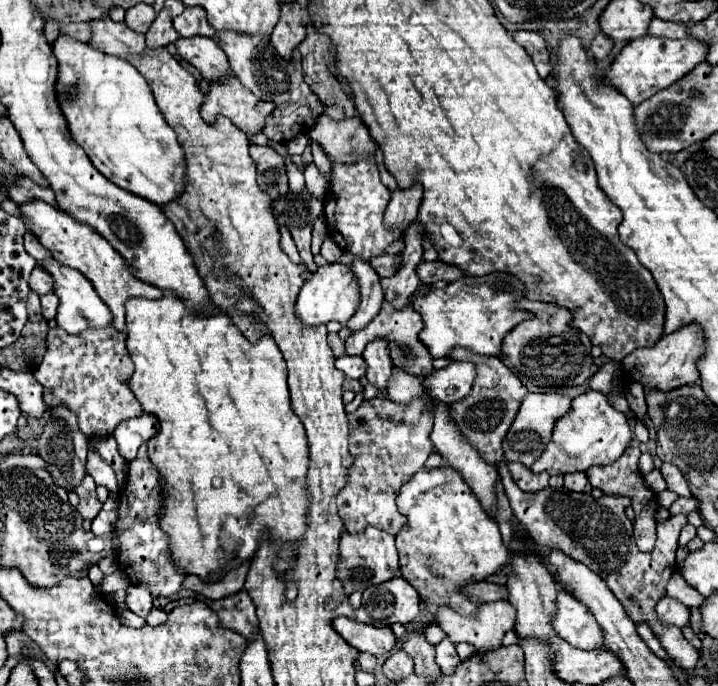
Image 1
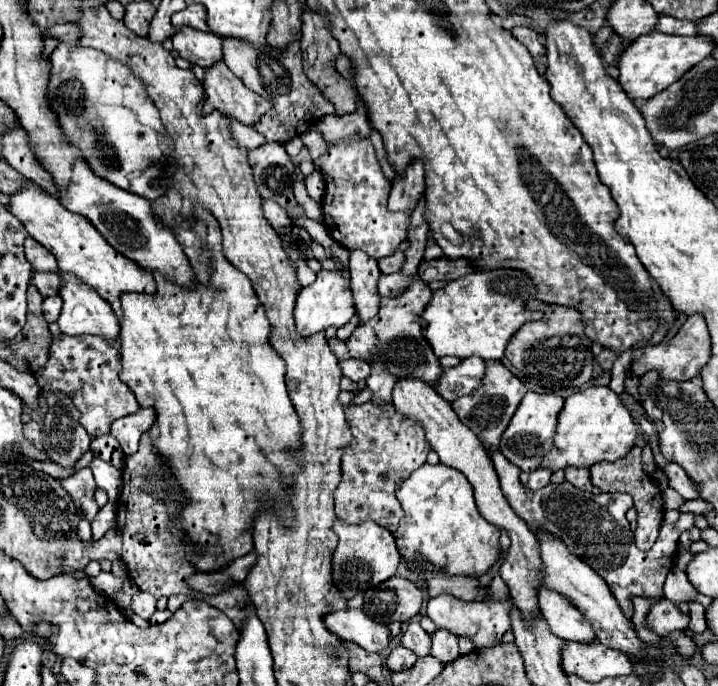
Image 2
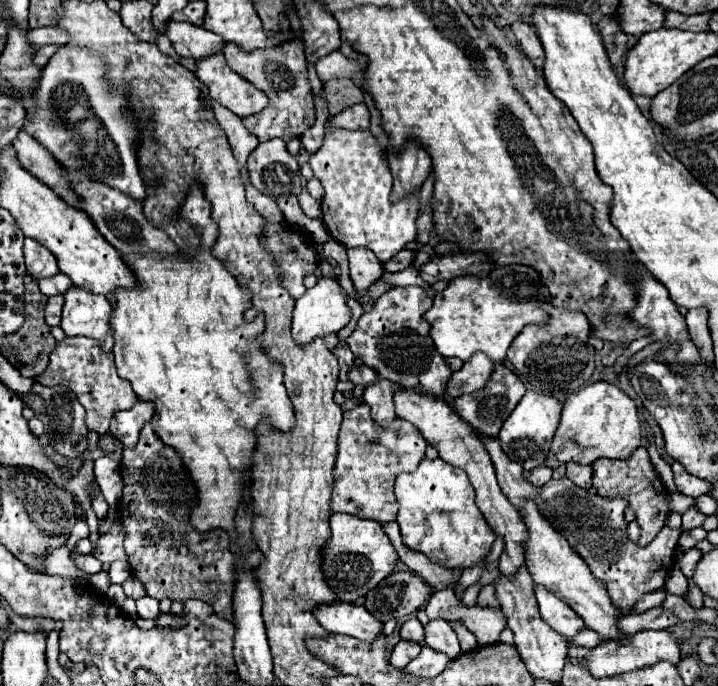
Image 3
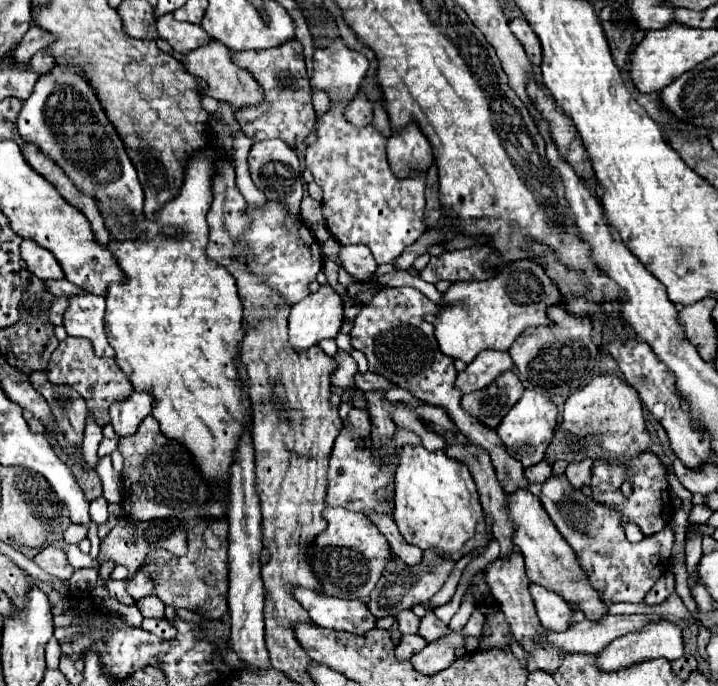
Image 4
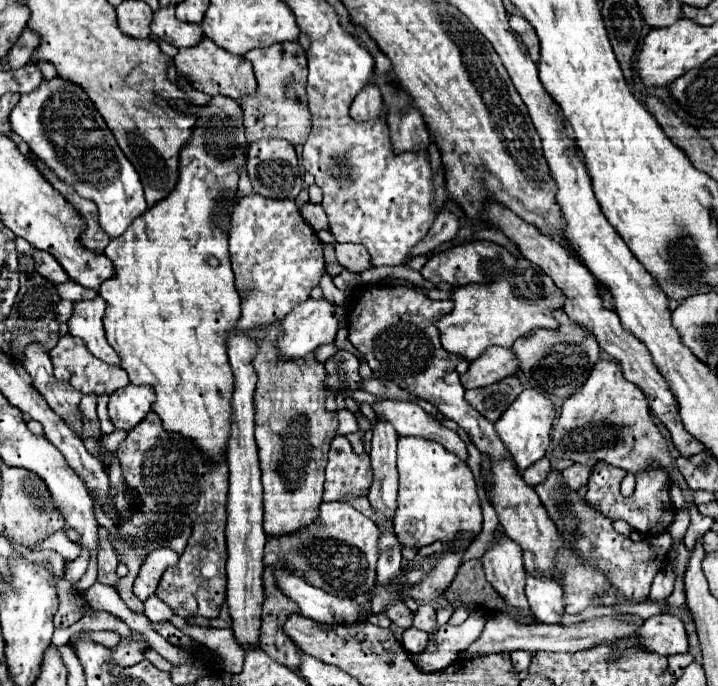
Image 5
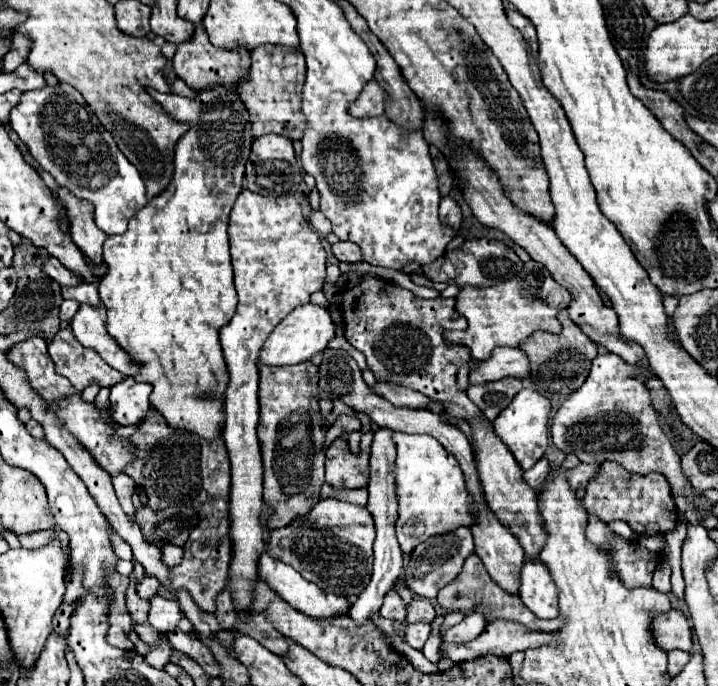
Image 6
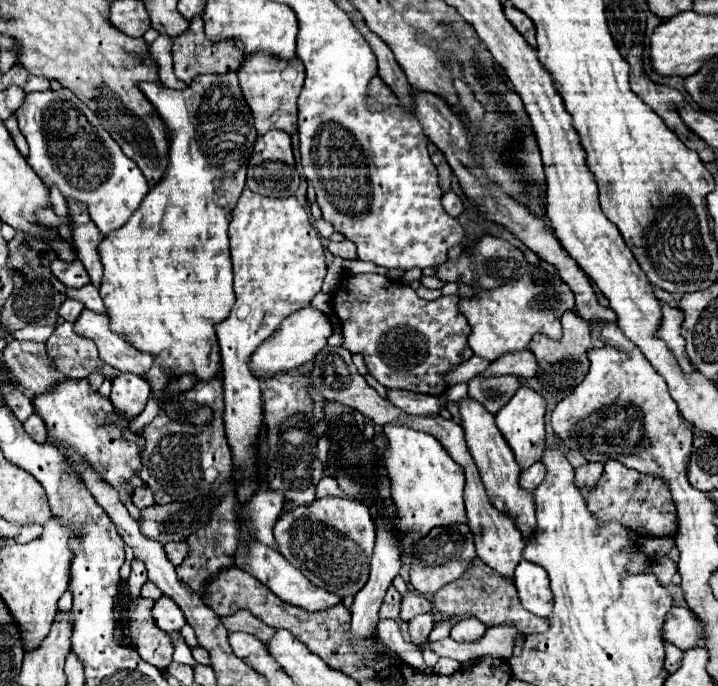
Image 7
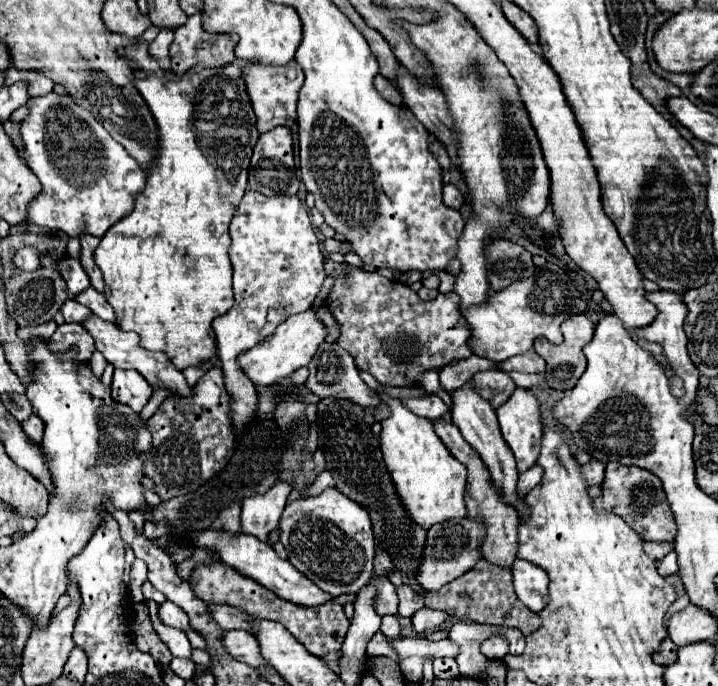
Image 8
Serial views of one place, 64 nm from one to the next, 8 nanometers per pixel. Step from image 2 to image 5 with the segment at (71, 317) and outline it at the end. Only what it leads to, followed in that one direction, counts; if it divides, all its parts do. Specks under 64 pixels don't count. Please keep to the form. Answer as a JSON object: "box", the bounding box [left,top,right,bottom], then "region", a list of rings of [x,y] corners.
{"box":[68,296,120,368],"region":[[[98,296],[94,300],[80,300],[74,304],[74,314],[68,320],[68,332],[86,342],[86,348],[100,360],[120,368],[118,352],[108,344],[102,328],[106,302]]]}

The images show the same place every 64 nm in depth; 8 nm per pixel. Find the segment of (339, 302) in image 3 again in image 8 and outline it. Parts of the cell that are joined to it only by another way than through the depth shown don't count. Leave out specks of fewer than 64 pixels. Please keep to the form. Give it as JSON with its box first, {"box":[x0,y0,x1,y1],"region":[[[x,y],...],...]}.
{"box":[238,310,328,388],"region":[[[314,310],[290,316],[276,328],[276,332],[272,336],[268,336],[266,340],[258,342],[254,348],[240,354],[238,364],[240,364],[242,372],[252,380],[252,384],[256,384],[258,388],[270,388],[270,386],[278,384],[280,380],[288,378],[294,370],[306,366],[310,362],[310,358],[314,356],[314,352],[318,350],[320,342],[324,342],[326,334],[328,332],[326,332],[324,324],[316,318]]]}

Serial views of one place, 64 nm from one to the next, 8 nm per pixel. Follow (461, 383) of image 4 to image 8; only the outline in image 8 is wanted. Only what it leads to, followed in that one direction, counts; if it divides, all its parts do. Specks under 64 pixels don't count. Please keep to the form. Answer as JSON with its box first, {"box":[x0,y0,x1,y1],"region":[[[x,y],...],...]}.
{"box":[500,350,546,374],"region":[[[528,350],[524,354],[518,354],[518,356],[512,356],[504,362],[500,362],[500,370],[504,370],[504,372],[518,370],[518,372],[534,374],[534,372],[544,372],[546,364],[544,364],[544,358],[540,358],[534,350]]]}

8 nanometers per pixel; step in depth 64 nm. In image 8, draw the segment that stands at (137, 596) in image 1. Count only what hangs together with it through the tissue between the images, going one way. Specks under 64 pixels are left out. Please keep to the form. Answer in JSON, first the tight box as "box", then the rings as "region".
{"box":[160,600,192,630],"region":[[[168,600],[160,606],[160,620],[162,620],[166,626],[172,626],[172,628],[178,628],[178,630],[188,630],[188,628],[192,628],[188,614],[186,614],[180,606],[176,606],[176,604],[168,602]]]}

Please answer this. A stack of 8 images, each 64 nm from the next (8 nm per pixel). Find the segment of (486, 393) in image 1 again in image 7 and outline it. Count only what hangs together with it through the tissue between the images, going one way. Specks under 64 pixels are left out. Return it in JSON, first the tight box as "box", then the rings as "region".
{"box":[468,376,520,414],"region":[[[474,376],[468,382],[468,396],[482,402],[488,412],[496,414],[520,388],[514,376]]]}

